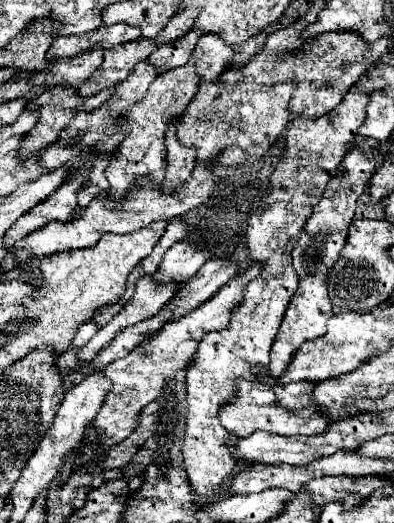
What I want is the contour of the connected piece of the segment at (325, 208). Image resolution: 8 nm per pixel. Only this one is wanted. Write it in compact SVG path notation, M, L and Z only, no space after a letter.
M355 146L345 160L341 162L341 170L337 176L331 178L327 184L323 198L319 204L313 208L311 218L305 222L301 238L297 246L293 248L293 268L299 274L299 290L295 292L285 318L281 322L281 328L275 336L273 348L271 348L271 362L269 362L269 376L271 378L281 378L287 364L291 362L291 356L297 352L297 348L307 342L321 338L327 330L327 320L333 316L331 302L327 296L327 278L329 278L329 268L337 260L337 254L345 246L347 234L349 234L349 224L353 222L355 216L355 204L357 198L365 192L365 186L369 186L369 180L373 172L377 170L377 158L367 154L363 148Z

